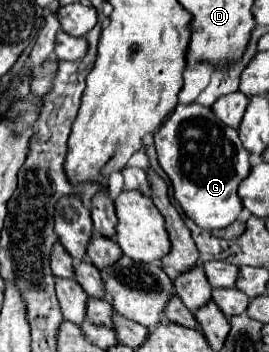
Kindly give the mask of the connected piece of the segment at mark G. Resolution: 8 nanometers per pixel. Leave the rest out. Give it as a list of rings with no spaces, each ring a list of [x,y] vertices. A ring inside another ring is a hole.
[[[197,102],[177,104],[155,134],[155,146],[159,164],[171,180],[175,200],[197,226],[203,230],[217,230],[239,218],[243,204],[237,188],[249,176],[251,164],[237,130],[219,122],[211,108]]]

